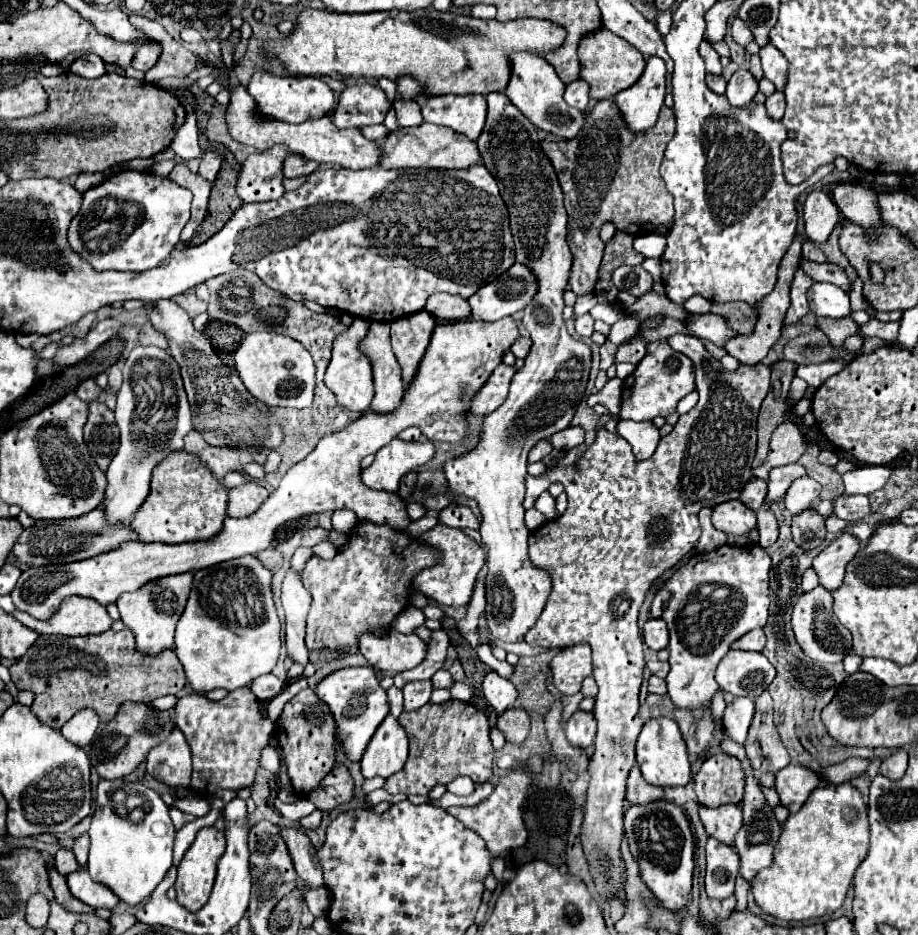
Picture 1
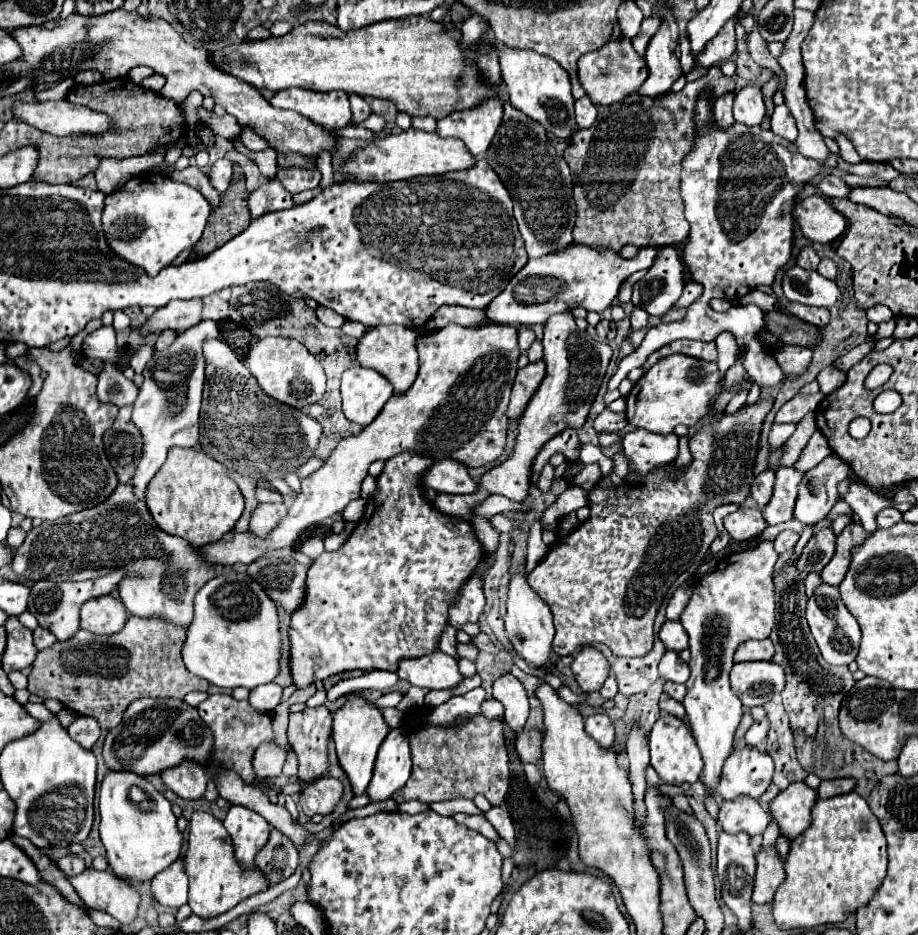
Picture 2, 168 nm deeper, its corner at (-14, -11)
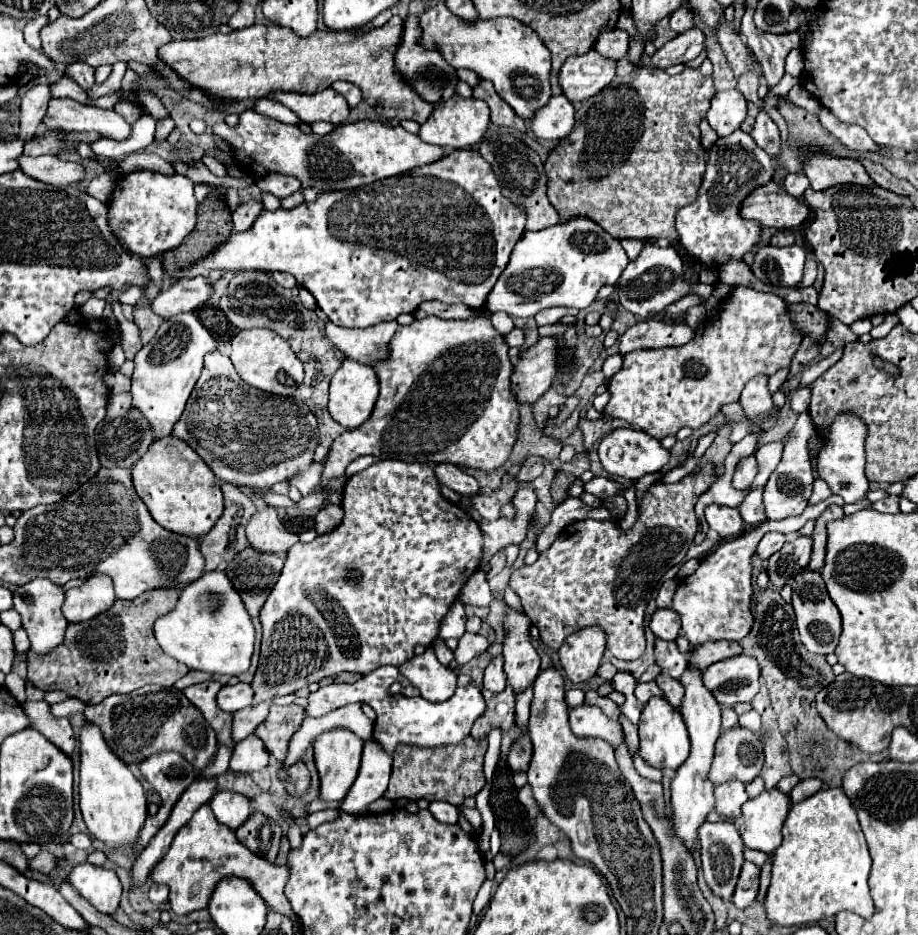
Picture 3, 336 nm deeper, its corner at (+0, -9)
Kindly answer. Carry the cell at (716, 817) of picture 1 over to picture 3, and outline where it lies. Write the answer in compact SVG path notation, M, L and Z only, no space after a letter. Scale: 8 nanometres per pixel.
M729 781L715 787L715 809L725 817L741 817L741 805L747 801L745 783Z

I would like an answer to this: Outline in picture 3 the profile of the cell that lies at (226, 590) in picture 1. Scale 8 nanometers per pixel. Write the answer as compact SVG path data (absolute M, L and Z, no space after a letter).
M209 571L181 591L171 613L161 615L155 621L155 637L169 657L185 663L189 669L215 675L239 675L249 669L255 629L227 575L221 571Z

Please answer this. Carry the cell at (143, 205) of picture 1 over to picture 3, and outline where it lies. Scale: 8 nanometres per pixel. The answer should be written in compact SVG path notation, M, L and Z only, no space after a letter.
M135 171L125 175L113 191L109 201L111 231L123 239L125 247L141 257L155 257L181 245L193 231L197 217L197 199L193 195L195 183L185 175L163 175L153 171Z

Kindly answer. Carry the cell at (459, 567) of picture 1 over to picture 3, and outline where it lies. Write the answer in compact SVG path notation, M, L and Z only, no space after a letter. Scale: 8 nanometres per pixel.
M455 601L453 607L449 609L449 613L445 615L445 619L441 621L441 631L439 631L439 637L445 641L449 637L455 637L455 639L461 639L461 635L465 633L465 619L467 619L467 613L465 613L465 607L461 601Z

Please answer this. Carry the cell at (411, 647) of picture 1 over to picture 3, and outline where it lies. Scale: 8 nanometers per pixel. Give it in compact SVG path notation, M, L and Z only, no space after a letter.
M427 647L423 655L417 655L401 665L399 671L415 687L419 687L421 697L431 703L443 703L455 693L457 673L437 661L433 647Z

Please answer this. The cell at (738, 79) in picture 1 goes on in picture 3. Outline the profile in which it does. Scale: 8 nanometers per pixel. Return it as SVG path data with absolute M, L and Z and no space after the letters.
M729 89L713 97L711 109L707 111L707 121L717 131L719 137L727 137L735 129L739 129L745 115L747 115L745 97L737 89Z

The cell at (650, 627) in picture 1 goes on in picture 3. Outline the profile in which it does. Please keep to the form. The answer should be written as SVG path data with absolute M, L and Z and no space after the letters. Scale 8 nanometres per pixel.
M657 609L651 617L649 627L655 633L655 637L665 639L665 641L673 641L679 635L681 619L677 617L677 613L673 613L673 609Z

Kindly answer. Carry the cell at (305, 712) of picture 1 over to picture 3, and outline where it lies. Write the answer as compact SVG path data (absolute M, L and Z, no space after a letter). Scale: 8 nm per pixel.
M295 703L287 707L271 705L267 719L255 729L255 735L265 743L267 751L275 759L283 761L287 755L289 739L301 727L303 719L305 719L305 709Z

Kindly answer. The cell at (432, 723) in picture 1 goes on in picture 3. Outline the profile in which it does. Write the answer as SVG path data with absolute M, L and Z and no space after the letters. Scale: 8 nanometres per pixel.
M467 737L461 745L447 745L447 747L437 747L437 749L417 749L417 747L409 747L409 745L399 745L393 753L393 775L389 781L389 789L385 791L385 797L391 801L407 797L407 799L447 801L451 805L461 805L463 799L475 797L485 785L485 775L483 775L485 751L487 751L487 741L477 743L473 737Z

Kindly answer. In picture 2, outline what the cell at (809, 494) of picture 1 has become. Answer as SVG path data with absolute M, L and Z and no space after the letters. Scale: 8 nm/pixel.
M835 454L825 457L819 467L807 471L799 485L795 519L805 525L825 519L839 499L837 485L849 474L850 466Z

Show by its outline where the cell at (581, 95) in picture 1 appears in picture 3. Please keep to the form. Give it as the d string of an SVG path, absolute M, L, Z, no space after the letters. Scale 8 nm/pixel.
M565 95L551 97L549 103L537 109L535 117L529 119L531 131L541 141L561 141L573 131L573 115L575 109Z

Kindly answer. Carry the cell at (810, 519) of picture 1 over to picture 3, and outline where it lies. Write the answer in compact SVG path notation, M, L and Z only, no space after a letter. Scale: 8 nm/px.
M797 537L791 543L785 543L773 557L767 559L765 571L769 575L769 585L773 589L781 589L791 583L793 577L807 569L811 557L811 537Z

